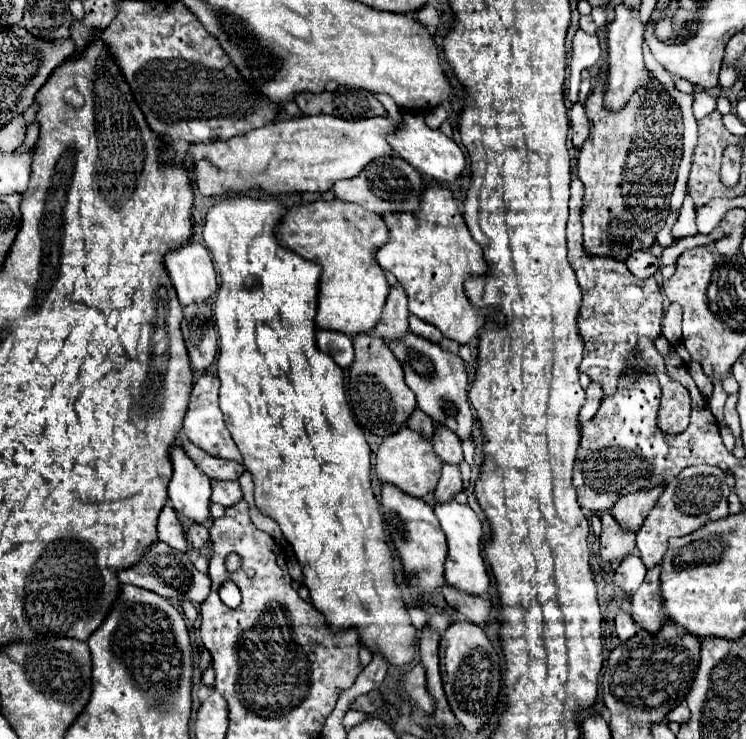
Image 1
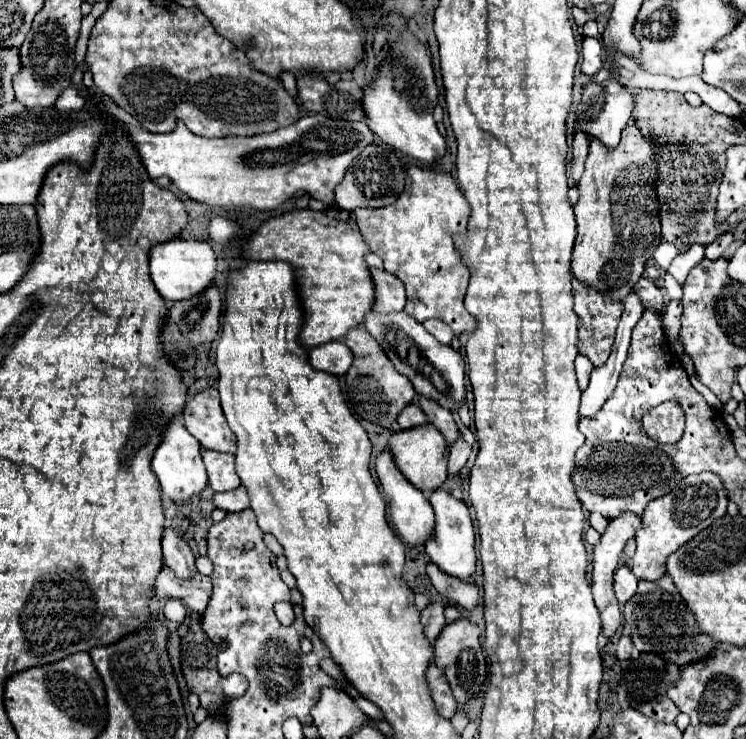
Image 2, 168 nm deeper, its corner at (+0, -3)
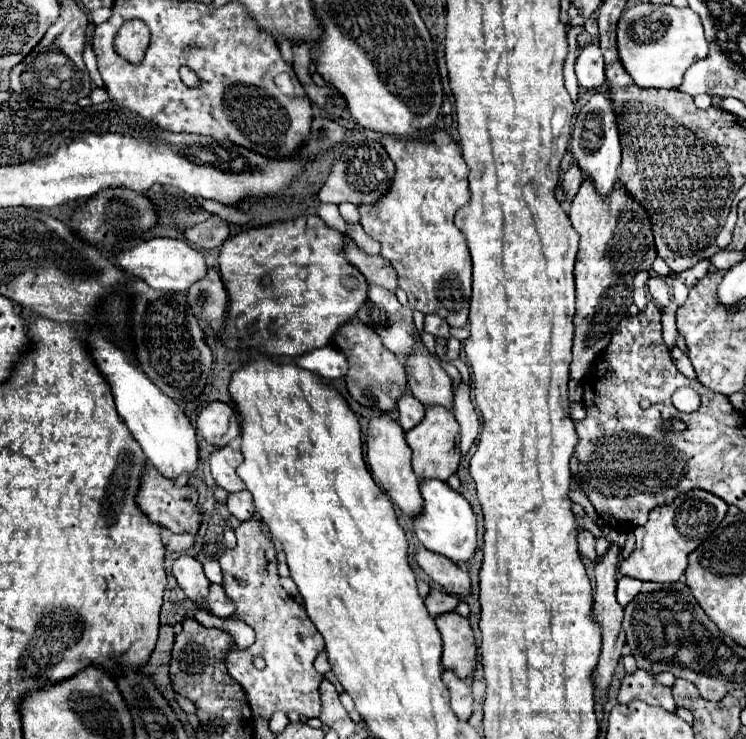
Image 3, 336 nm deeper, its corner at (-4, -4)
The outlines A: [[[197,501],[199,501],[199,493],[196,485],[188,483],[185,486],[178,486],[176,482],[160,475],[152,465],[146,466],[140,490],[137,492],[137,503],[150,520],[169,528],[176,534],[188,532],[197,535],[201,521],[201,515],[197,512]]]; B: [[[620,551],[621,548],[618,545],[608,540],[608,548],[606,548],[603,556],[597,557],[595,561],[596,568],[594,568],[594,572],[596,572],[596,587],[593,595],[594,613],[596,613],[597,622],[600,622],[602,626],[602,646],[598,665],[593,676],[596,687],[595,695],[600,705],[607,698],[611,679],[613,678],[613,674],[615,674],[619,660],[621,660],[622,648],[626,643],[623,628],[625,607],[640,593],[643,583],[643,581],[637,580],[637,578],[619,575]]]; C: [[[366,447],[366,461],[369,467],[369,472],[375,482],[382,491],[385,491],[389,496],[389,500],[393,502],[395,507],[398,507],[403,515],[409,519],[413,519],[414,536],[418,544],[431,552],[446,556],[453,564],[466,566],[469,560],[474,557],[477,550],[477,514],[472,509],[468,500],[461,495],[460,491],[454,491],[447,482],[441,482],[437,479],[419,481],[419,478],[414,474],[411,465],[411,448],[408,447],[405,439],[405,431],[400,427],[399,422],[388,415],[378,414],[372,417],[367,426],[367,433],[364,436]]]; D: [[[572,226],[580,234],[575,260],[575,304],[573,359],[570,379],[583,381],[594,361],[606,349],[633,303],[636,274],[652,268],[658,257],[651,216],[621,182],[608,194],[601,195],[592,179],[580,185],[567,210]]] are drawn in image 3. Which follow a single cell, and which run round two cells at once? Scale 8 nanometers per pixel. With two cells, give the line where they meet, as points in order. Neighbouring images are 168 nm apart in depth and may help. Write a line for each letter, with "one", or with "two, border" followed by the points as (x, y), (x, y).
A: one
B: two, border (619, 575), (616, 578), (616, 599), (624, 607)
C: two, border (420, 481), (419, 492), (423, 499), (423, 507), (421, 512), (412, 518)
D: one

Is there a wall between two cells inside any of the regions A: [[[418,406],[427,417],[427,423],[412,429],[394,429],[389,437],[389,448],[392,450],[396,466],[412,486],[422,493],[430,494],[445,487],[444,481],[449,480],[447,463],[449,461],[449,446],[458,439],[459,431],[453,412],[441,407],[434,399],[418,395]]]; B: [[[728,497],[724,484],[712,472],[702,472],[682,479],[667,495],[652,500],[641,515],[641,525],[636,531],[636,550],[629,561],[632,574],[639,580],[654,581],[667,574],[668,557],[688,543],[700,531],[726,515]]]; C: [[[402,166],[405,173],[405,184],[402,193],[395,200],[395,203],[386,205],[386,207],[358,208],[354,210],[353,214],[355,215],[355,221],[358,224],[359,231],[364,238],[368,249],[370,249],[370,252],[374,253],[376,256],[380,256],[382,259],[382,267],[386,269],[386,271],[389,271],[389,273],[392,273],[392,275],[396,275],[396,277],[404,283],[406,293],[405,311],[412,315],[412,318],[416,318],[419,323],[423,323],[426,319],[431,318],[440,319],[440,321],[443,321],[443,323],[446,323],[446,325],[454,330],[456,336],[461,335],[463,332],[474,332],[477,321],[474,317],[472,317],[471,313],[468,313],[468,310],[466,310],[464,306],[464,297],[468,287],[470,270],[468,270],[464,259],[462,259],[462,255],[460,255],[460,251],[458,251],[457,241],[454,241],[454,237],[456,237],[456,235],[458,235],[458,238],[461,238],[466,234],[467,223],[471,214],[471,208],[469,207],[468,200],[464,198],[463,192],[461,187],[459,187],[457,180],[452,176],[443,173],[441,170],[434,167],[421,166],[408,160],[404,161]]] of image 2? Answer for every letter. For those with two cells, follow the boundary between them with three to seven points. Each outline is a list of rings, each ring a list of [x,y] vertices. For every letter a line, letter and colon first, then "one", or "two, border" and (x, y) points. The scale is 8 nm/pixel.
A: two, border (427, 422), (429, 421), (440, 432), (449, 445)
B: one
C: one

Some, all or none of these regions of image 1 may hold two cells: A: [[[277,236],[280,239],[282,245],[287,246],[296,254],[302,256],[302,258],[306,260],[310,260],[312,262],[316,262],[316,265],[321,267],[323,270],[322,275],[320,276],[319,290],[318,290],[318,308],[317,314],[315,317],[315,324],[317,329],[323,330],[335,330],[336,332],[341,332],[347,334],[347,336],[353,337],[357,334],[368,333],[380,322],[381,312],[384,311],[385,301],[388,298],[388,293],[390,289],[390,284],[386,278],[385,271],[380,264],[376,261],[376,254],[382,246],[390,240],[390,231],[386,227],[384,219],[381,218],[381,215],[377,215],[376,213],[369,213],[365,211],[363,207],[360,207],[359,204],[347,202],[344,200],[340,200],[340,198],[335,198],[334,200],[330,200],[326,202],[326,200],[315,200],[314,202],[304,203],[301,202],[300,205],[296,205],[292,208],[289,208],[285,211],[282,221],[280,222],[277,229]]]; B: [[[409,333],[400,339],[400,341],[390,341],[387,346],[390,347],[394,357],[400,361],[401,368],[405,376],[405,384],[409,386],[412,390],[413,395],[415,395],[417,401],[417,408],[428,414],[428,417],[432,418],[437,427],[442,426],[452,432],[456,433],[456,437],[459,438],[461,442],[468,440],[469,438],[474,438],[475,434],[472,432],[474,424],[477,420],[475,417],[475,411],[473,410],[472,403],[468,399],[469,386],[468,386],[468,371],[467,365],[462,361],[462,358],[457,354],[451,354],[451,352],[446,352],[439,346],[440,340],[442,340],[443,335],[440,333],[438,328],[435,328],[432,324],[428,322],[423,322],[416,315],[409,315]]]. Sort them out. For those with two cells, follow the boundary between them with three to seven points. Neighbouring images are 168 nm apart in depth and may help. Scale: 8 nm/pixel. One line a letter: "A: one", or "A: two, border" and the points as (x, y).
A: one
B: two, border (409, 332), (412, 331), (416, 335), (423, 336), (438, 344)

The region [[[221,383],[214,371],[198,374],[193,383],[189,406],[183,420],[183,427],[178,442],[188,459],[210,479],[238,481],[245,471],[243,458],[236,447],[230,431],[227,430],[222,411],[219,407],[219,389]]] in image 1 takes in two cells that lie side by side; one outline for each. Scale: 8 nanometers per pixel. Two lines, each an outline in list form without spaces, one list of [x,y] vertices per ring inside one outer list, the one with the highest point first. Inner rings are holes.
[[[214,371],[203,372],[196,376],[189,398],[189,406],[183,420],[181,434],[189,440],[189,442],[195,444],[196,447],[201,448],[202,451],[209,453],[211,456],[243,464],[242,455],[236,447],[234,440],[232,440],[230,431],[227,430],[225,426],[222,411],[220,411],[220,386],[220,380]]]
[[[180,436],[178,442],[185,455],[188,455],[188,459],[192,460],[194,465],[210,479],[238,481],[238,477],[245,471],[243,464],[211,456],[189,442],[184,436]]]

